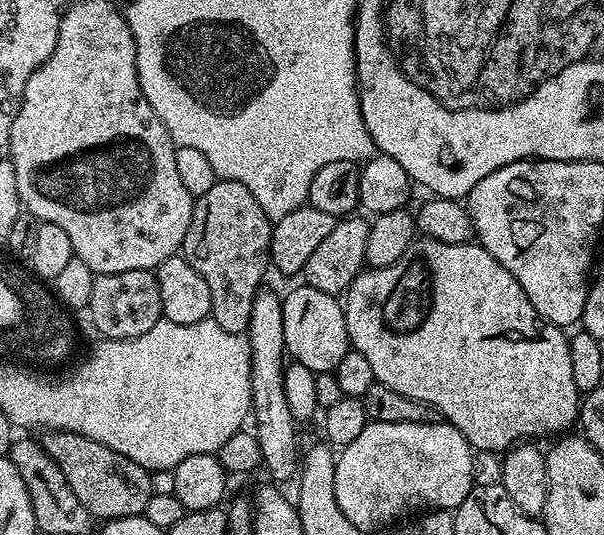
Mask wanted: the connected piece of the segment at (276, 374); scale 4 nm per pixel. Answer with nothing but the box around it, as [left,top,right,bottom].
[245,289,301,485]

